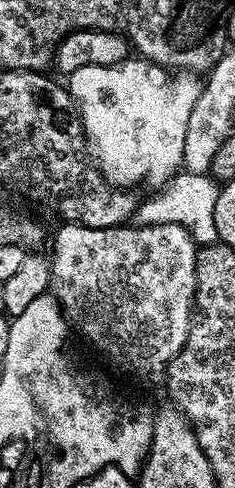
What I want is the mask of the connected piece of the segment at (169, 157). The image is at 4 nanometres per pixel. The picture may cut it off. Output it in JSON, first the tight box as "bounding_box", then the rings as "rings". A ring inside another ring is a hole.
{"bounding_box":[65,57,201,189],"rings":[[[128,57],[117,65],[84,65],[66,76],[65,86],[83,119],[83,131],[87,134],[94,162],[108,183],[119,189],[135,189],[138,183],[148,183],[151,189],[159,189],[181,171],[189,115],[201,88],[198,74],[172,73],[149,59]]]}

